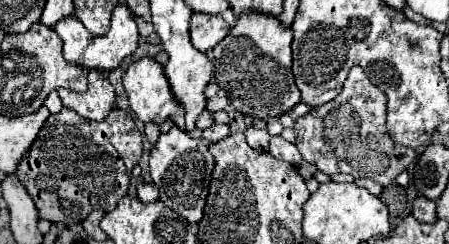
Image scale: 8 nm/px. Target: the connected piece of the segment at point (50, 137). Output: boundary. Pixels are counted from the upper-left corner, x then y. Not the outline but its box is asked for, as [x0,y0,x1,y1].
[17,108,143,224]

